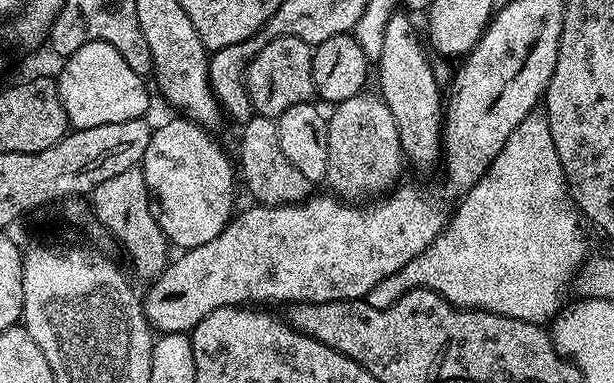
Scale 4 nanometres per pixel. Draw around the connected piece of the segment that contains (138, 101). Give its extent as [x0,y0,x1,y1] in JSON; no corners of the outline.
[56,41,150,129]

